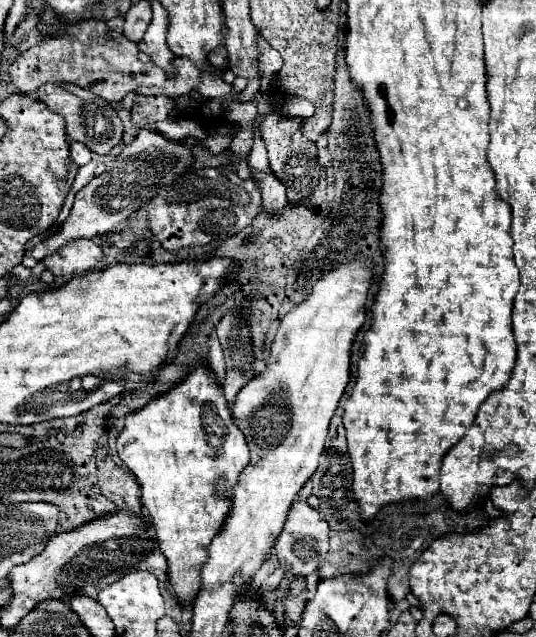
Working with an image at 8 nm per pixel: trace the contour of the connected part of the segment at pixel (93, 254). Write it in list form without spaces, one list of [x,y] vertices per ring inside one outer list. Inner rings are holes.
[[[78,239],[66,243],[66,247],[60,247],[54,255],[44,259],[44,265],[48,271],[52,271],[56,277],[60,275],[82,275],[96,267],[96,263],[102,261],[102,249],[92,239]]]

